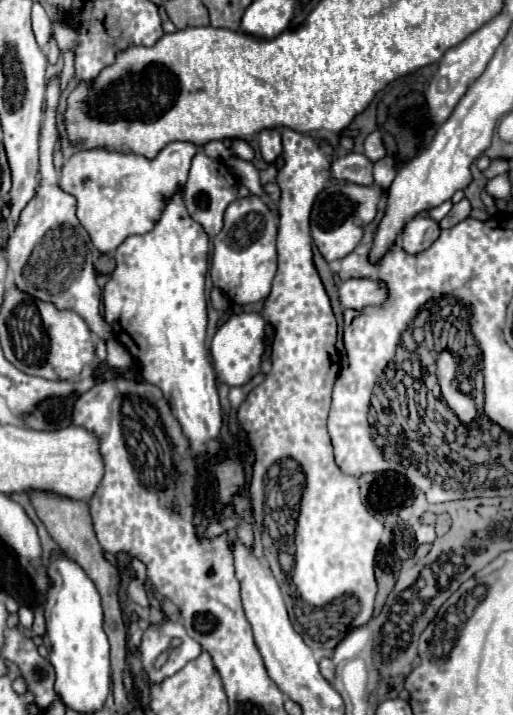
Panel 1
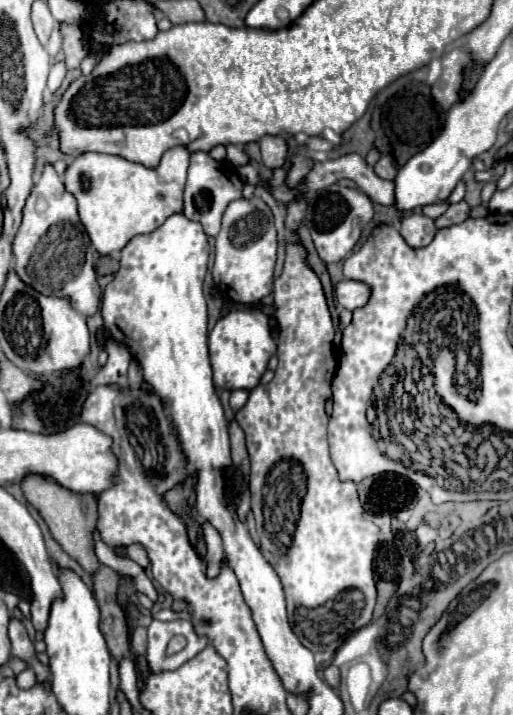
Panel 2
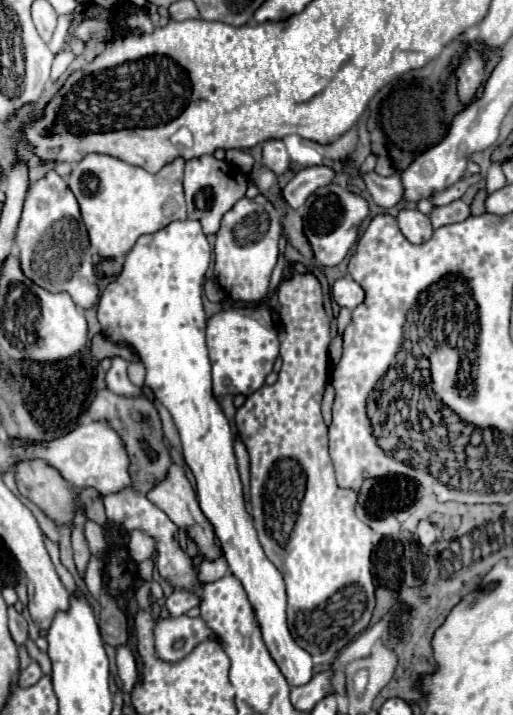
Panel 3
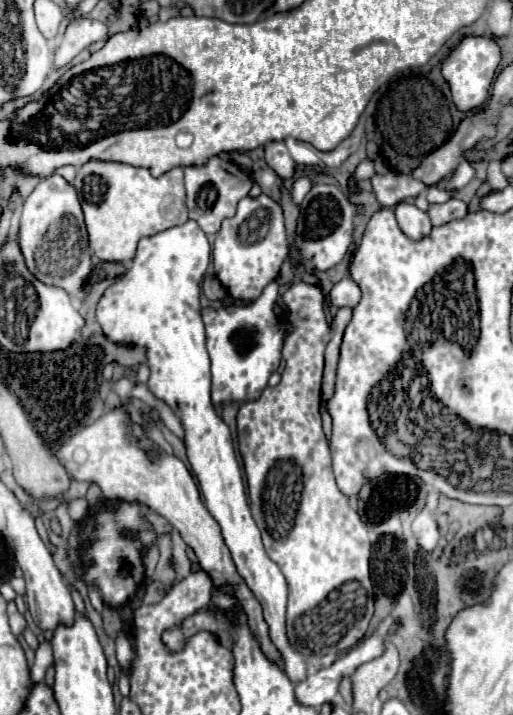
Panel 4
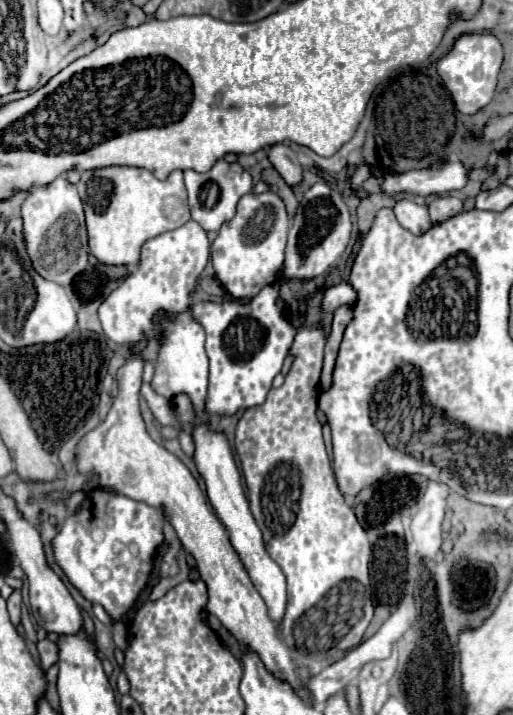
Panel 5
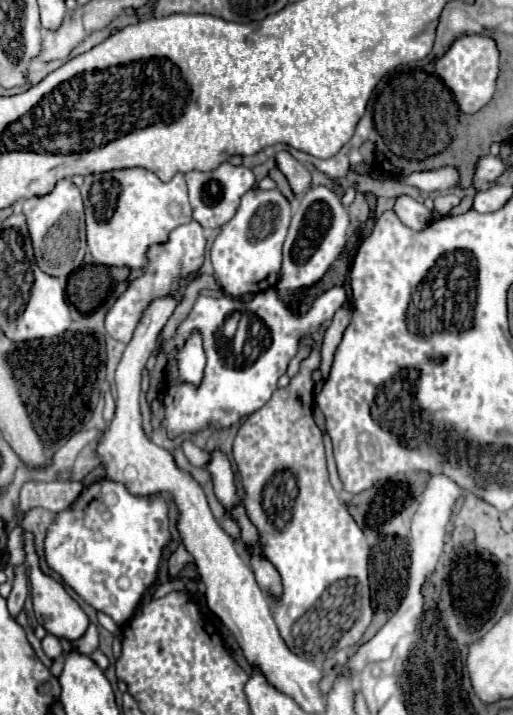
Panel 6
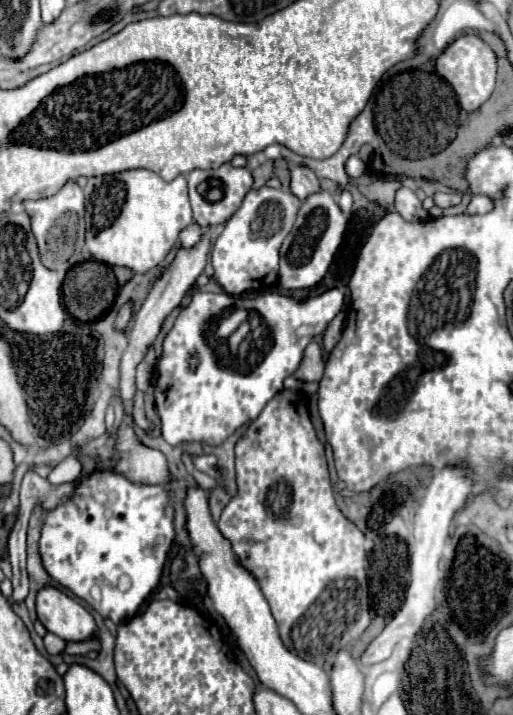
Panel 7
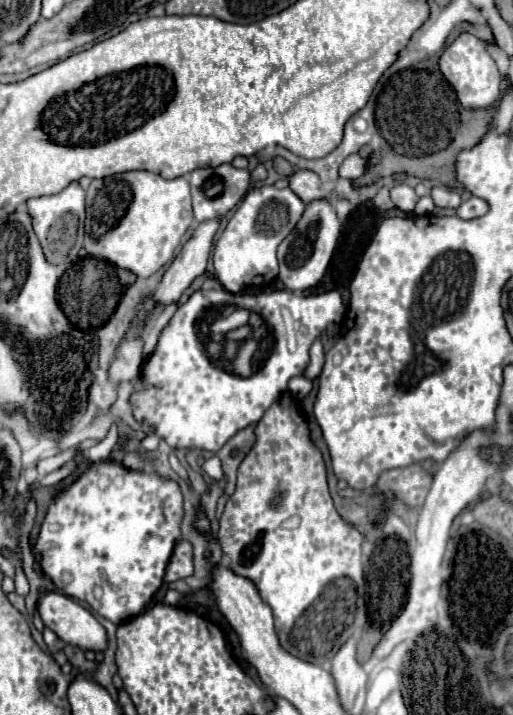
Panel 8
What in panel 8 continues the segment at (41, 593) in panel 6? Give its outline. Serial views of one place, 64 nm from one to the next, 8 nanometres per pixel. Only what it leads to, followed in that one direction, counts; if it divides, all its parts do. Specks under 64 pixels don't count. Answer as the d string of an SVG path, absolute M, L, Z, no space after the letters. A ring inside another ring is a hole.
M48 592L38 602L38 614L46 628L56 632L66 644L84 650L106 650L106 630L76 600L60 592Z

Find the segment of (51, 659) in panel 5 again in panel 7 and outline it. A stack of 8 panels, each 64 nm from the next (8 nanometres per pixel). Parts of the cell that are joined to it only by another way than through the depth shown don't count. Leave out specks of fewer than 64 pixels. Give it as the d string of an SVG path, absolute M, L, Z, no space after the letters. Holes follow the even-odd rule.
M46 634L44 636L44 646L46 646L46 650L48 650L48 654L52 654L52 656L56 656L56 654L62 654L62 650L64 650L64 640L62 638L58 638L58 636L54 636L54 634Z

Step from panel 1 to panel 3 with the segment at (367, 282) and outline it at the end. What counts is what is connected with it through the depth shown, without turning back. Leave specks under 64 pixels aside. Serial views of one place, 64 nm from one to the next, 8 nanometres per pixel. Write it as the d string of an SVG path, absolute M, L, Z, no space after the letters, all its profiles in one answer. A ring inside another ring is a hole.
M344 276L344 278L334 282L332 296L334 296L334 300L340 306L350 308L350 310L354 310L358 304L364 302L364 290L362 290L362 286L358 282L354 282L350 276Z

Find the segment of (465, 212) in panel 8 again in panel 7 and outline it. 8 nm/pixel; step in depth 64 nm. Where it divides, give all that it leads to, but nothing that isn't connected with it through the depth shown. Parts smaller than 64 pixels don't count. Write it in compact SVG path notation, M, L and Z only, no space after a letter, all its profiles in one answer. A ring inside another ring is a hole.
M478 194L478 196L472 196L472 202L468 204L468 214L486 214L494 208L494 202L490 196L484 196L484 194Z

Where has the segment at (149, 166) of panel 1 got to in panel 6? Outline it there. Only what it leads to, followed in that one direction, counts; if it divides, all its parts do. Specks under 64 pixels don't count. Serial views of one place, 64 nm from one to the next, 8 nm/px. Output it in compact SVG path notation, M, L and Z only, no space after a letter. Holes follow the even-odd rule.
M124 168L90 174L84 176L80 192L86 208L88 250L96 264L144 268L146 248L150 244L164 242L168 232L192 220L184 174L180 172L170 182L162 182L146 168Z

